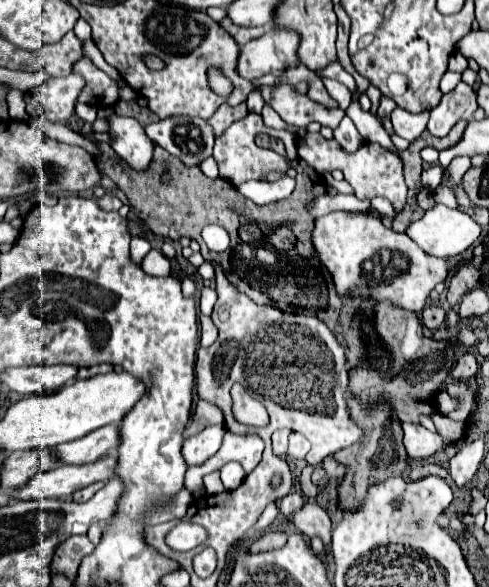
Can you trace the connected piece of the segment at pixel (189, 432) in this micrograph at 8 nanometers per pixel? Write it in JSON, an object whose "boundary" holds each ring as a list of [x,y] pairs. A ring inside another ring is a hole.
{"boundary":[[[199,400],[197,406],[195,406],[195,410],[193,410],[191,420],[193,420],[193,422],[191,422],[191,424],[187,426],[187,430],[185,430],[185,438],[187,438],[187,436],[193,436],[193,434],[197,434],[197,432],[201,432],[205,426],[221,424],[221,422],[223,422],[223,412],[221,412],[217,406],[209,404],[209,402],[205,402],[205,400]]]}

